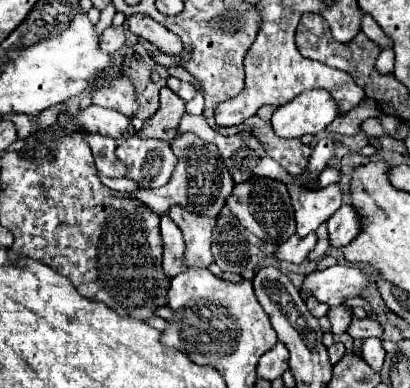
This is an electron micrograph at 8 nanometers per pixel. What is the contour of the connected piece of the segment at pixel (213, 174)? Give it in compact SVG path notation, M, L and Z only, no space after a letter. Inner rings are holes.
M189 133L189 135L183 135L183 137L175 137L171 141L171 147L173 147L179 163L177 163L175 173L171 175L167 185L163 185L159 189L115 193L115 195L135 197L141 203L149 205L159 215L167 213L175 205L181 205L181 207L189 209L191 213L199 213L199 215L207 215L207 217L219 217L219 213L225 207L225 201L231 195L235 183L231 181L231 175L227 173L227 167L223 165L223 159L219 157L219 151L215 149L215 145L199 141L197 137L191 137L191 133Z

